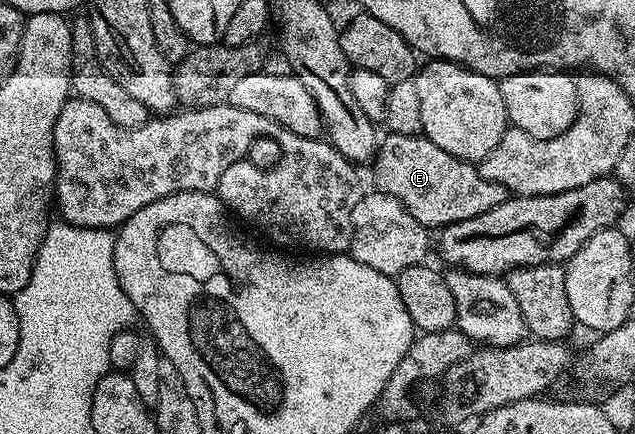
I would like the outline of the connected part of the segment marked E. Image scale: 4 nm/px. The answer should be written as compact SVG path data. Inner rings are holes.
M387 134L374 152L373 186L388 197L396 197L420 225L427 229L441 229L456 221L468 221L468 217L480 217L488 209L496 209L508 197L505 187L488 181L473 162L444 153L440 145L432 145L426 136Z

